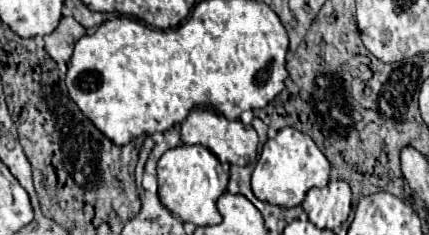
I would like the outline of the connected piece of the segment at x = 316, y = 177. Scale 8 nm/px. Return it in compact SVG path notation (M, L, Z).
M283 128L275 138L267 140L263 152L255 164L251 186L253 194L269 204L277 204L283 208L299 206L309 188L323 188L329 182L329 162L323 152L307 138L307 134L295 128Z

